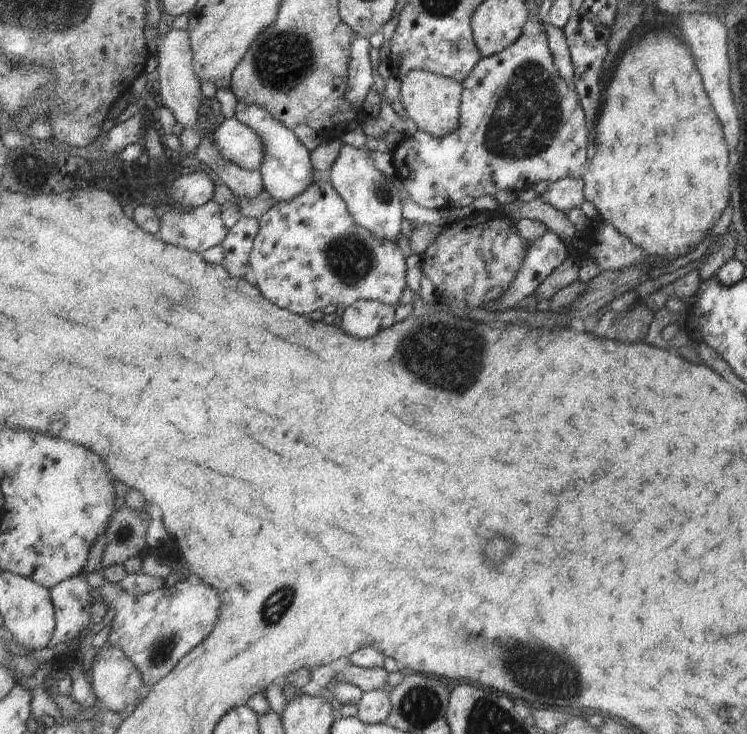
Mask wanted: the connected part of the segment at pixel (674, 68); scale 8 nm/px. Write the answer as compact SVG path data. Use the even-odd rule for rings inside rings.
M649 32L637 40L633 40L623 54L619 56L619 62L607 82L605 94L603 94L603 104L601 104L595 119L595 154L588 162L585 172L582 176L585 181L584 191L589 202L594 205L596 212L599 213L602 220L615 227L619 234L625 235L635 246L638 246L643 254L646 254L654 262L659 259L669 260L670 262L683 256L693 250L703 238L705 234L711 234L710 230L715 221L719 218L721 212L728 202L730 195L729 186L727 184L730 179L730 171L727 168L727 146L723 142L723 134L716 114L713 114L709 100L701 88L701 78L695 70L691 52L687 46L681 46L676 38L671 36L669 32Z

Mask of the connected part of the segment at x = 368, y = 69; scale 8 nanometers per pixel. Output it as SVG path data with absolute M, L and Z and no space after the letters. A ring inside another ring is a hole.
M363 37L354 40L350 62L350 77L346 102L355 109L361 107L369 90L373 90L373 66L371 66L371 42Z

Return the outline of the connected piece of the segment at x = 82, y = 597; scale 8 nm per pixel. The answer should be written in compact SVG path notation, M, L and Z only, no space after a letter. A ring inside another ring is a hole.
M86 572L50 589L56 610L56 629L48 648L55 648L61 642L83 641L81 632L88 632L92 624L91 606L96 600L93 590Z

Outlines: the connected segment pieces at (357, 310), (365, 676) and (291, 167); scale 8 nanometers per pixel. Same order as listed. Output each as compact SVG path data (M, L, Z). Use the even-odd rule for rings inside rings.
M363 299L345 308L341 324L347 330L347 334L368 339L396 323L395 308L397 306Z
M349 660L337 663L334 666L338 672L331 680L333 683L335 681L347 681L359 686L363 692L389 689L388 680L391 673L387 672L383 667L366 669L351 664Z
M238 101L235 106L235 117L239 122L257 132L264 144L264 157L260 166L260 173L265 189L277 202L289 202L292 198L299 196L309 188L314 180L313 162L311 162L310 151L305 148L292 130L273 118L267 110L256 104Z

